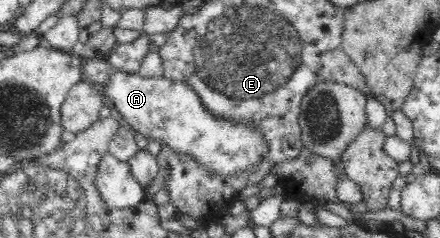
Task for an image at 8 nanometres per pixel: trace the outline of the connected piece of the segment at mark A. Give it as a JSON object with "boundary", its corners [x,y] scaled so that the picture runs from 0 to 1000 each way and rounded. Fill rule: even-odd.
{"boundary":[[[264,298],[250,349],[230,374],[270,500],[286,504],[302,546],[327,576],[357,584],[395,634],[439,651],[482,727],[545,735],[582,693],[605,639],[605,597],[591,555],[486,496],[450,399],[418,349],[393,349],[373,324],[327,332],[309,311]]]}

